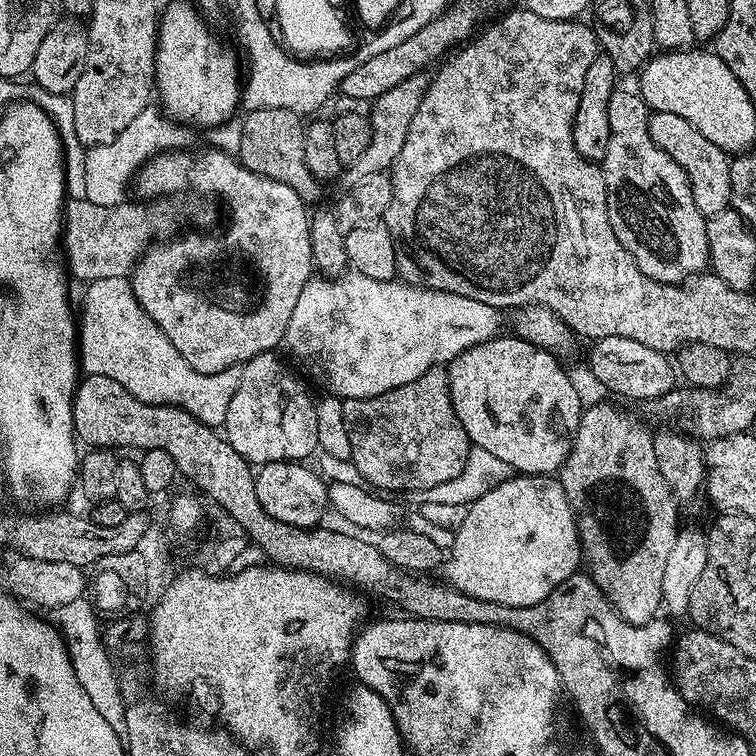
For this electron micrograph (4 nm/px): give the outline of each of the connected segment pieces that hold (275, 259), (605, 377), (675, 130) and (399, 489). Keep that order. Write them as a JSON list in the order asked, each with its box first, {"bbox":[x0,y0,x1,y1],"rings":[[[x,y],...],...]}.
[{"bbox":[130,146,314,374],"rings":[[[211,146],[205,149],[205,152],[161,152],[136,173],[134,192],[140,198],[167,198],[185,190],[213,197],[224,196],[228,225],[221,232],[188,230],[167,242],[153,244],[136,263],[130,279],[138,302],[146,314],[154,318],[166,338],[174,342],[174,350],[178,350],[178,354],[198,370],[198,374],[218,374],[227,368],[240,368],[250,358],[279,349],[279,344],[281,347],[285,343],[290,316],[294,314],[294,306],[306,282],[313,279],[314,265],[310,212],[304,209],[305,197],[282,182],[254,174],[233,153],[220,152]]]},{"bbox":[588,336,678,402],"rings":[[[607,336],[591,345],[592,353],[588,356],[588,368],[592,376],[604,388],[609,388],[616,396],[625,396],[628,400],[647,402],[658,400],[666,393],[673,391],[678,384],[678,372],[667,355],[658,350],[650,350],[650,346],[642,346],[642,342],[634,342],[634,338],[618,338]]]},{"bbox":[648,112,733,217],"rings":[[[652,112],[648,117],[648,129],[650,138],[654,138],[656,145],[666,150],[666,154],[670,154],[670,158],[674,158],[682,170],[686,170],[686,178],[690,178],[690,190],[694,194],[694,206],[698,206],[704,217],[718,214],[731,205],[730,170],[733,161],[729,153],[714,146],[710,138],[705,138],[700,131],[694,130],[694,126],[690,126],[686,118],[678,118],[678,114]]]},{"bbox":[344,366,474,494],"rings":[[[444,366],[426,370],[422,378],[414,378],[414,382],[406,382],[406,386],[398,386],[386,394],[344,401],[344,417],[350,434],[353,466],[361,472],[365,485],[376,490],[385,488],[384,492],[388,494],[430,490],[458,478],[466,468],[467,458],[474,447],[466,430],[462,430],[462,422],[458,422],[458,414],[454,414],[448,370]]]}]

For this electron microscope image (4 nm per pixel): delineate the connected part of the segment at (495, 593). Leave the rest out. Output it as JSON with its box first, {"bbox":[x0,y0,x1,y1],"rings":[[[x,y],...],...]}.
{"bbox":[442,474,582,608],"rings":[[[512,474],[507,480],[493,483],[488,491],[471,503],[466,518],[460,523],[459,528],[455,529],[455,534],[452,549],[447,553],[442,565],[443,579],[447,583],[454,585],[459,592],[470,594],[474,598],[482,598],[482,602],[498,602],[502,606],[514,606],[515,608],[534,606],[534,602],[542,602],[542,598],[546,598],[546,594],[550,594],[550,590],[554,590],[559,584],[566,582],[566,578],[577,575],[582,564],[580,535],[576,529],[576,516],[573,514],[570,502],[566,498],[566,490],[562,490],[559,479],[552,474],[542,476]]]}

